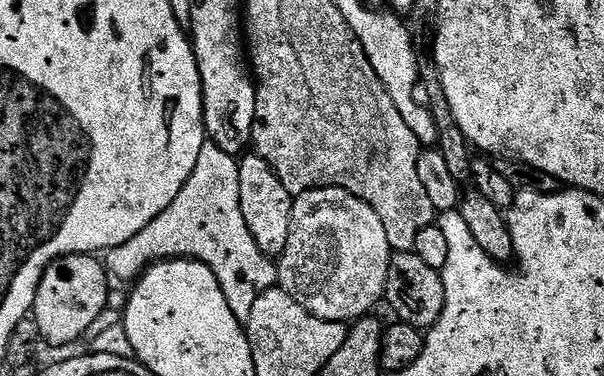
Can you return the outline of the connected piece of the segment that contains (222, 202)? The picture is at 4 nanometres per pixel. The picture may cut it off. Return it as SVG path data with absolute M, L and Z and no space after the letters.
M205 142L202 152L198 154L198 164L194 166L194 174L182 186L178 198L158 214L134 238L122 242L122 246L114 246L103 253L102 263L109 275L120 280L135 282L143 276L147 268L161 260L197 260L210 270L214 270L214 278L222 286L222 294L226 294L226 302L230 302L230 310L234 310L234 318L246 322L250 318L250 310L254 310L254 302L271 288L277 287L278 268L273 257L265 254L254 242L254 234L250 234L250 226L246 226L246 218L242 218L242 206L240 205L240 187L238 186L238 174L240 166L237 157L226 154L217 144Z

